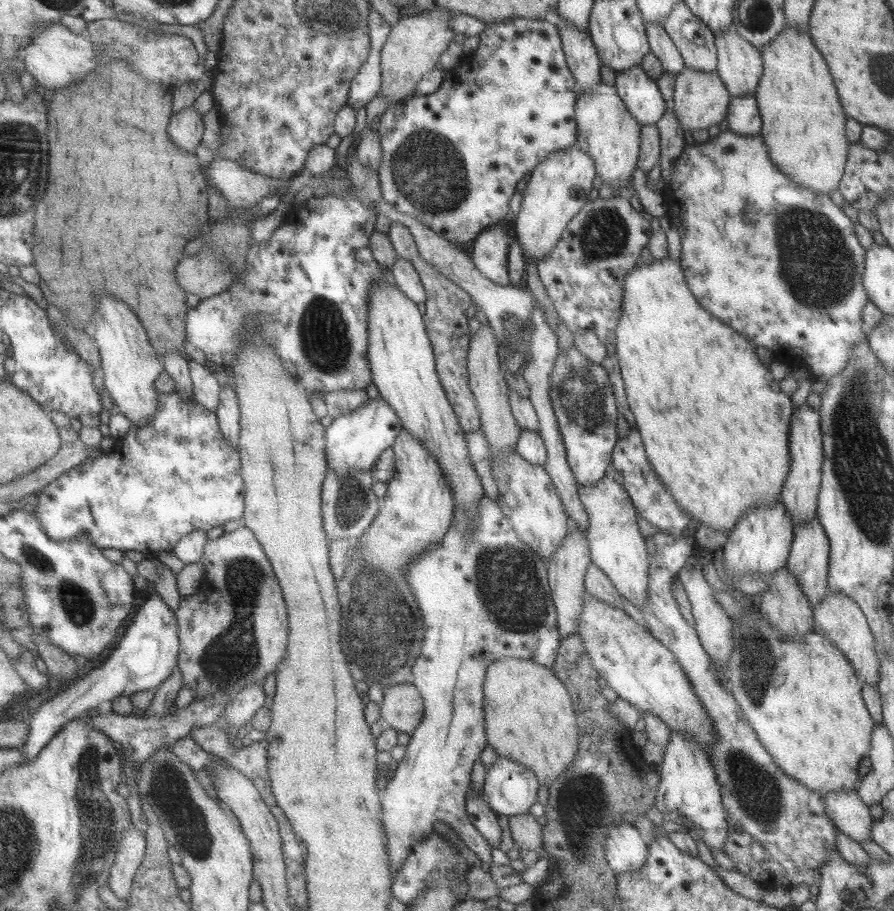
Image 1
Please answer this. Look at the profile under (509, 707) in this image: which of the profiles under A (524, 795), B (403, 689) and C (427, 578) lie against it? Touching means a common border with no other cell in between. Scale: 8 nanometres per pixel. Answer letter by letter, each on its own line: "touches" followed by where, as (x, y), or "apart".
A: touches (522, 765)
B: apart
C: touches (483, 680)

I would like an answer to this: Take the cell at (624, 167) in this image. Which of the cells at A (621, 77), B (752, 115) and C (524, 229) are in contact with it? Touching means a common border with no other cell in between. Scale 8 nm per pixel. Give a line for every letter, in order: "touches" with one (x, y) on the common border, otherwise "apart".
A: touches (625, 107)
B: apart
C: touches (588, 156)

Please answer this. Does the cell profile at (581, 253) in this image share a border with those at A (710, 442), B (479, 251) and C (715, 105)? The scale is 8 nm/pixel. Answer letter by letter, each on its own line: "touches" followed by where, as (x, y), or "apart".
A: touches (621, 302)
B: apart
C: apart

